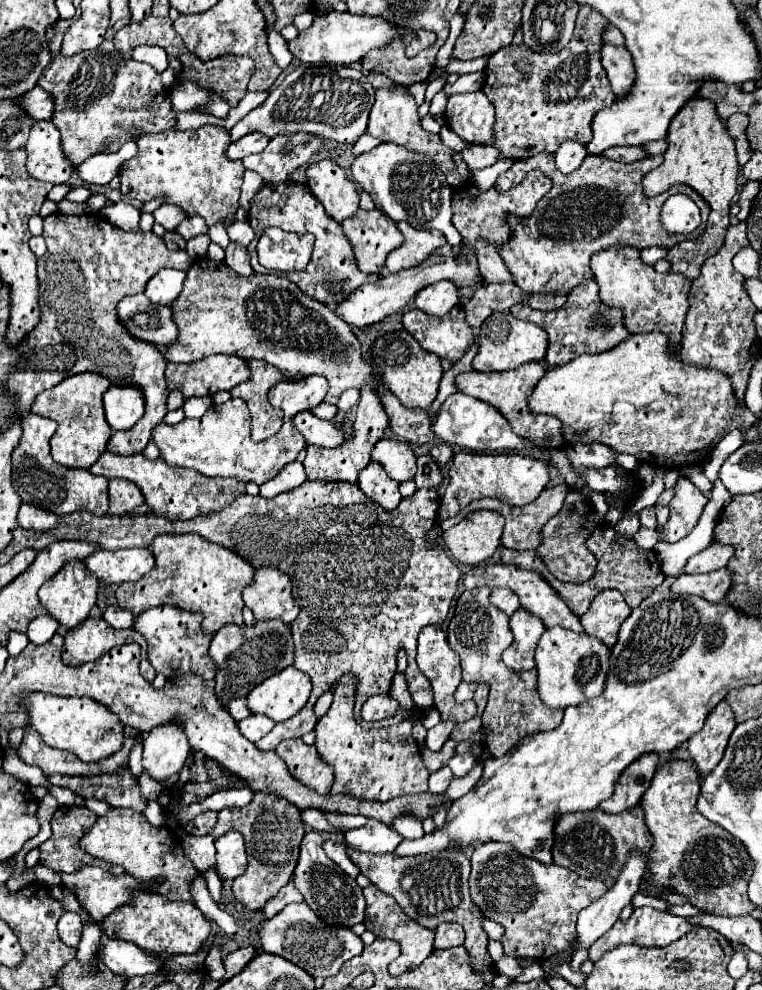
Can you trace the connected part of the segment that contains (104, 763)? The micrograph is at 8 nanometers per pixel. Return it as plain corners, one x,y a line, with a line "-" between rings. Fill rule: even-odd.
27,731
23,737
23,745
19,747
19,757
27,765
39,767
45,775
83,775
83,777
95,777
103,773
113,773
129,763
129,749
133,749
133,743
137,743
137,737
133,733
127,733
125,743
121,751
117,751
113,757
101,759
97,763
85,763
73,753
65,753
63,749
55,749
51,745
45,745
41,741
41,735
37,731

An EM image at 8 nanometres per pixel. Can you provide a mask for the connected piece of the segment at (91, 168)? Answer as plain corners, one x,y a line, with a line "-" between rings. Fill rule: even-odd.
129,141
116,153
93,155
81,163
79,177
91,185
107,185
117,175
117,167
121,167
121,163
134,157
137,151
136,142

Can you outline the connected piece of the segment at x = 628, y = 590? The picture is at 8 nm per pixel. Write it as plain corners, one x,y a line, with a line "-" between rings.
599,525
591,537
587,539
589,543
589,551
597,557
597,569
593,573
593,577
589,581
583,581
581,585
577,583
561,583
557,579
551,579
551,573
545,569
545,565
541,563
539,555
535,551
511,551
511,549
505,549
503,551
503,561
505,563
511,563
515,567
521,567
521,569
533,569
537,573
541,573
545,577
545,581
561,595
561,599
569,605
569,609
581,617
587,609
589,609
589,603
593,601
593,597
603,591
603,589
619,589
625,597
625,601
629,603
631,609
639,607
639,603
649,595
653,593
655,587
659,587
665,579
665,575
661,573
659,569
659,561
657,561
657,555
655,551
647,551
647,549
641,549
637,547
637,543
633,539
627,539
623,535
619,535
613,525

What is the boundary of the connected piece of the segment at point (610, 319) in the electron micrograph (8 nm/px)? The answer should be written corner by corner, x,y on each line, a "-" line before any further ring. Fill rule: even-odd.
593,279
583,281
579,287
575,287
569,293
567,303
561,309
535,311
529,305
513,305
511,315
515,315
521,321
531,321
539,325
543,331
547,331
549,347
547,347
545,361
549,363
549,367
565,365
583,353
603,353
607,349
613,349
615,345
619,345
623,339
629,337
629,331
623,327
621,311
609,309
607,305
601,303
597,295
597,283

